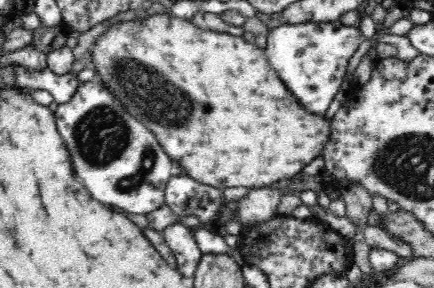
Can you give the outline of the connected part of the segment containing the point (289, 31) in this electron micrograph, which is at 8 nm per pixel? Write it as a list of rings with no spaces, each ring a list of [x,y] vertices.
[[[339,20],[311,21],[305,24],[278,22],[271,25],[265,52],[299,107],[321,117],[338,92],[349,58],[362,40],[359,28],[343,25]]]

